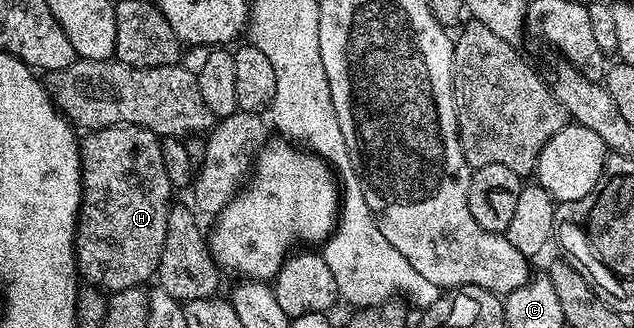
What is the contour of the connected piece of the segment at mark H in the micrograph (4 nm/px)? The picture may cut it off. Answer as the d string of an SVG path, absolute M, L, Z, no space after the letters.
M100 127L86 132L79 144L79 160L81 161L81 177L83 178L83 204L79 207L79 219L75 223L75 269L78 278L84 284L98 287L104 293L143 287L146 279L156 274L161 261L161 249L165 249L165 233L167 232L167 218L172 209L173 188L169 181L169 173L165 173L165 161L161 158L160 136L153 134L144 127Z

